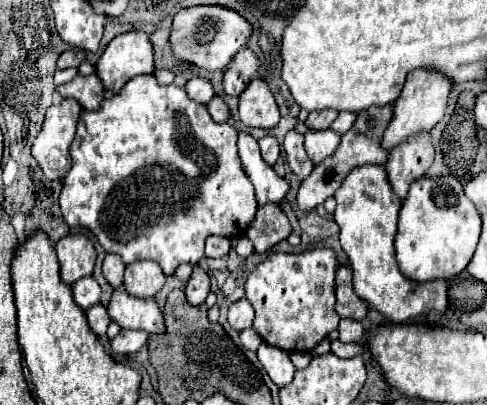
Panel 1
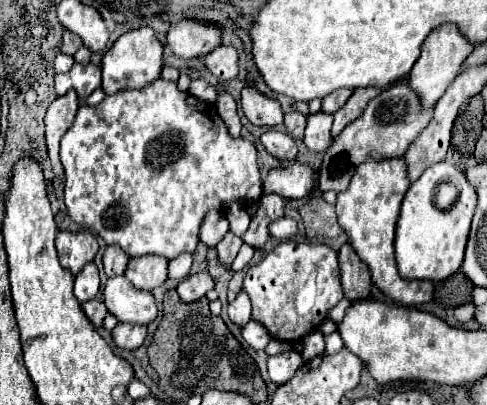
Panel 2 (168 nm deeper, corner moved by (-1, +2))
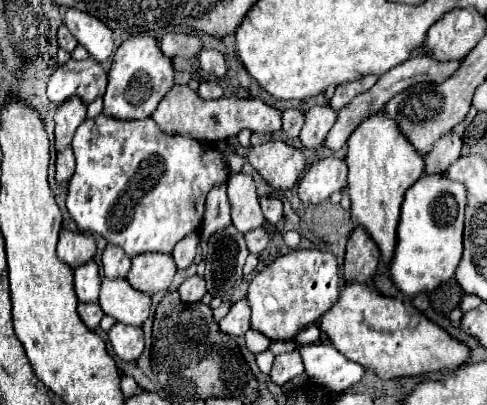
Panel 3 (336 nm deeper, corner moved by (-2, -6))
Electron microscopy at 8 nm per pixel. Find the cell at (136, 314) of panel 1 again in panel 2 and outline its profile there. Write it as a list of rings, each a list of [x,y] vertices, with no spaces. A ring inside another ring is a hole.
[[[115,276],[107,280],[103,302],[119,322],[151,324],[157,318],[153,294],[133,288],[133,284],[125,280],[125,276]]]

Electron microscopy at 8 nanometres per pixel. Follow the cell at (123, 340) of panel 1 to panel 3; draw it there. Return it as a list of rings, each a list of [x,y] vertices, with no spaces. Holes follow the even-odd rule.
[[[116,322],[108,330],[108,338],[110,338],[114,352],[126,362],[138,360],[138,356],[144,350],[144,332],[138,326],[128,326],[128,324]]]

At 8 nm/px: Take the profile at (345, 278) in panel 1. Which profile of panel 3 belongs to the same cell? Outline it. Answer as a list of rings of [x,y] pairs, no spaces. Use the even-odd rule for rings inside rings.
[[[356,226],[350,234],[344,258],[344,280],[346,282],[368,282],[378,268],[380,252],[376,242],[364,232],[364,228]]]

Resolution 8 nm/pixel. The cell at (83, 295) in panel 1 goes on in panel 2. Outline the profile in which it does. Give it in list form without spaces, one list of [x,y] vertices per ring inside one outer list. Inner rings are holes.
[[[91,262],[75,276],[75,296],[83,304],[99,294],[99,272],[97,266]]]

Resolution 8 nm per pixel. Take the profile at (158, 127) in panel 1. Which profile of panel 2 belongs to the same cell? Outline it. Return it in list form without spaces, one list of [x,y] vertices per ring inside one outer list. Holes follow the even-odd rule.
[[[163,78],[147,84],[147,88],[119,90],[113,96],[105,96],[103,102],[97,106],[81,104],[73,126],[65,132],[65,136],[61,140],[61,164],[65,168],[65,206],[67,206],[67,214],[71,216],[71,220],[77,222],[79,226],[85,226],[85,228],[91,228],[93,232],[97,232],[97,236],[101,236],[109,246],[119,244],[123,248],[123,252],[127,252],[129,258],[139,258],[145,254],[157,254],[157,256],[163,256],[167,260],[173,260],[183,252],[195,254],[197,244],[199,244],[199,228],[201,228],[201,222],[207,216],[207,212],[211,212],[211,210],[225,212],[233,202],[249,206],[249,204],[257,202],[263,194],[255,146],[241,136],[231,138],[227,134],[227,128],[225,128],[223,120],[219,118],[217,110],[213,112],[213,108],[209,104],[197,100],[189,92],[181,92],[175,82],[169,82]]]

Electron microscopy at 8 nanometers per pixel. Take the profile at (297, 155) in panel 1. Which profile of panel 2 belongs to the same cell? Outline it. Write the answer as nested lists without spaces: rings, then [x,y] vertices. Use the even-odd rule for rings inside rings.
[[[289,112],[289,114],[285,114],[285,126],[287,126],[287,132],[293,138],[303,138],[307,118],[303,114],[299,114],[299,112]]]

